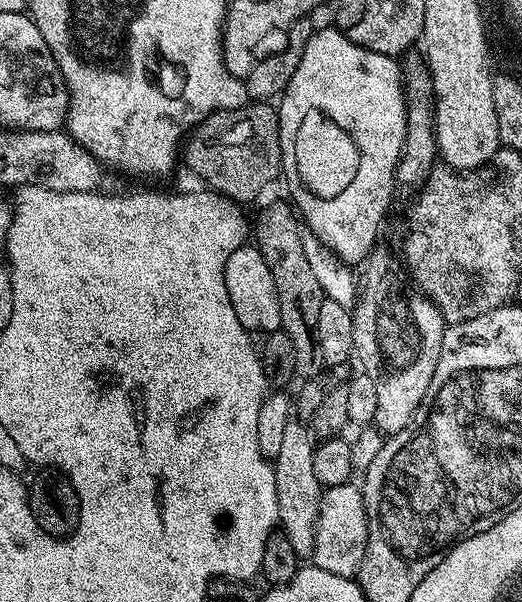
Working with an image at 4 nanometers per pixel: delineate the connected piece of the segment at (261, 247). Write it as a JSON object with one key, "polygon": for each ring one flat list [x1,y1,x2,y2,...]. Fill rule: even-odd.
{"polygon":[[287,201,284,202,270,203,257,216,256,222,254,218,254,246,259,250,262,260,266,260,270,276,274,276,280,329,288,333,290,340,294,340,296,374,305,380,317,377,321,373,319,370,322,370,320,351,316,348,316,325,318,311,322,308,325,296,306,260,305,231,302,229,301,219,297,211]]}

